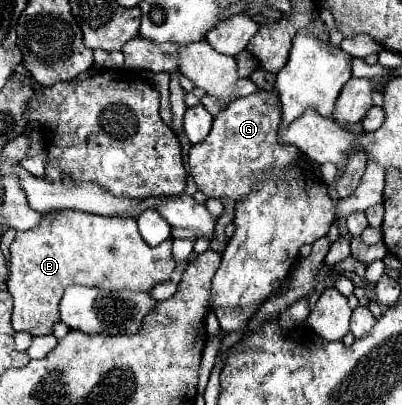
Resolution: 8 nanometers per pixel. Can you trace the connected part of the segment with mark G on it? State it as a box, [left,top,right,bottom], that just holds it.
[188,92,298,198]

